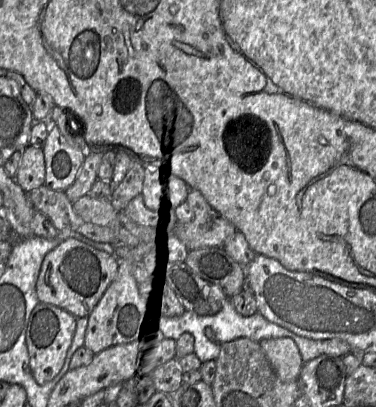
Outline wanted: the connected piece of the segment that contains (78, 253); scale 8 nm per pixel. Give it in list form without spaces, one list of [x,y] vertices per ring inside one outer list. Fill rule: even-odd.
[[[68,238],[44,257],[36,282],[36,294],[42,303],[59,307],[76,318],[88,317],[115,278],[117,269],[118,260],[114,255]]]

